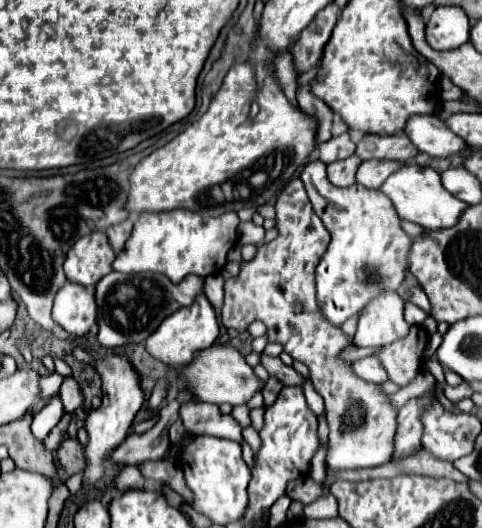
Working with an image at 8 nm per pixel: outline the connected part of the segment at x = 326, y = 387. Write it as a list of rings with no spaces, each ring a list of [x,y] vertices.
[[[299,177],[291,179],[287,187],[277,197],[277,229],[279,237],[263,243],[255,255],[253,261],[243,263],[237,277],[225,279],[225,297],[223,297],[223,309],[221,309],[221,323],[225,327],[233,327],[239,333],[247,331],[249,323],[255,319],[263,321],[267,325],[267,337],[269,341],[277,341],[283,345],[283,349],[293,357],[305,363],[311,371],[309,379],[315,387],[315,391],[325,401],[325,419],[329,425],[329,451],[327,451],[327,467],[333,471],[343,469],[367,469],[377,467],[387,461],[391,461],[393,453],[393,437],[395,437],[395,425],[397,425],[397,407],[389,403],[387,393],[377,383],[369,383],[359,379],[351,363],[341,359],[341,351],[353,345],[353,337],[345,335],[341,327],[331,325],[329,321],[323,321],[323,313],[319,313],[317,293],[315,293],[315,267],[321,261],[323,253],[329,245],[329,231],[313,211],[303,181]]]

